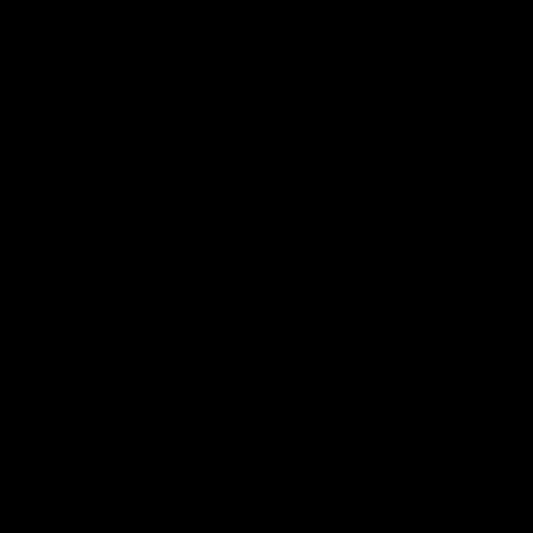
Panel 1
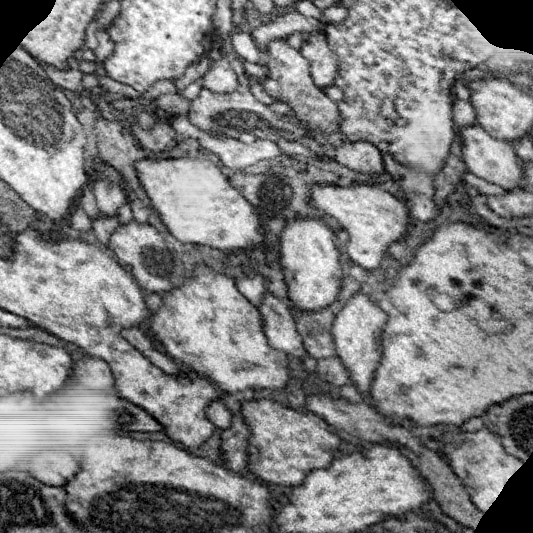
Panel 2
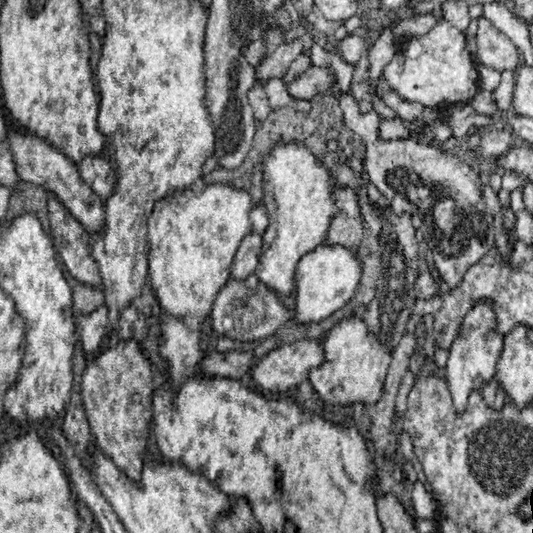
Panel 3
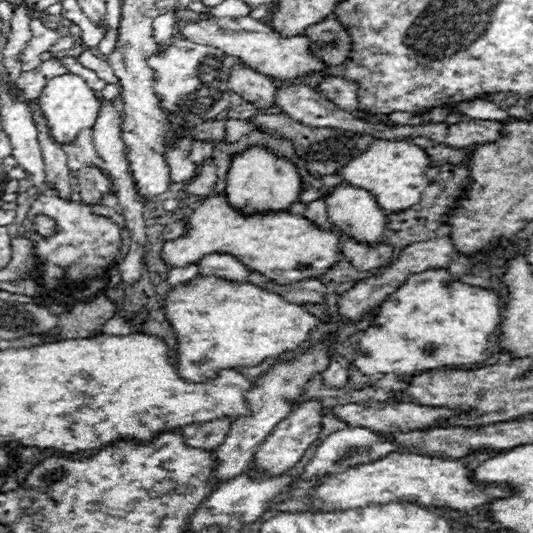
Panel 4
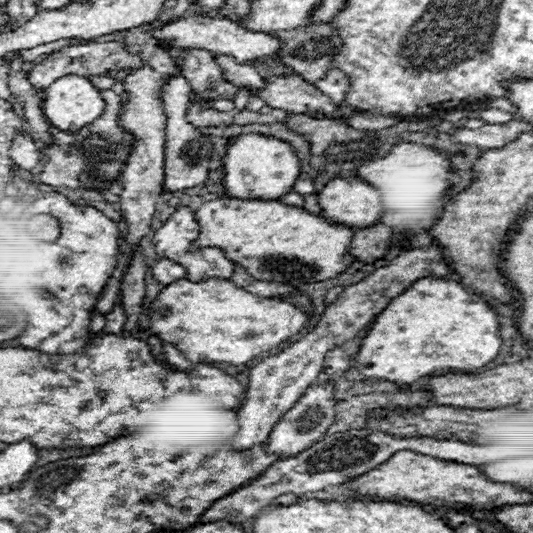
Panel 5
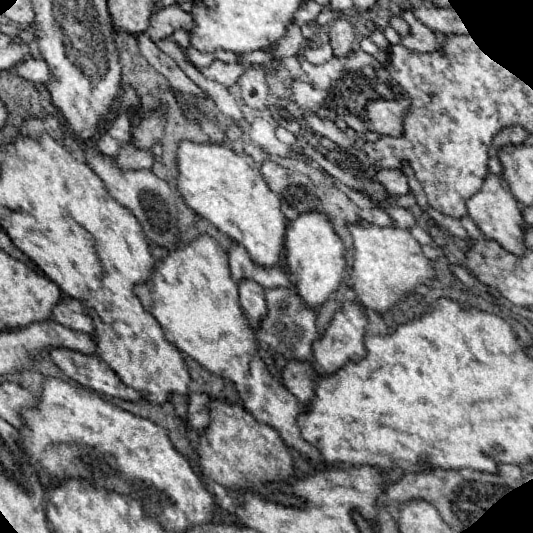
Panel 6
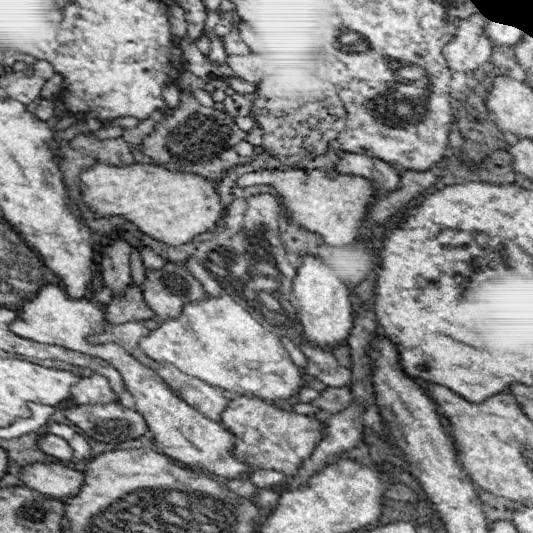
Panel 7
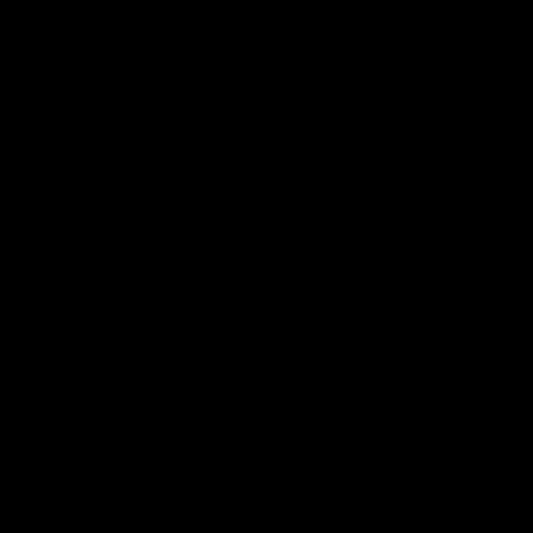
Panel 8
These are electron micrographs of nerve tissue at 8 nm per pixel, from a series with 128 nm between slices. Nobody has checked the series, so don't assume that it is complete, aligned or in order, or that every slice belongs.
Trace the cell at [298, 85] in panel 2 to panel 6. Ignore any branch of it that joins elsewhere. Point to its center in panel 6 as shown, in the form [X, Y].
[342, 37]

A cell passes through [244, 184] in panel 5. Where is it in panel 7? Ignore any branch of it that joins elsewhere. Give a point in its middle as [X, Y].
[321, 297]

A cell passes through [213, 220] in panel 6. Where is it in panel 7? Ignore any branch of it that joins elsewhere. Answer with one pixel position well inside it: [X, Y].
[171, 208]

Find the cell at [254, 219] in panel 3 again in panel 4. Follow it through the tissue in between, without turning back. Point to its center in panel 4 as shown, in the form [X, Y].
[178, 278]

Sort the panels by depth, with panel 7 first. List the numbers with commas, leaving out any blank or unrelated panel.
7, 2, 6, 3, 4, 5

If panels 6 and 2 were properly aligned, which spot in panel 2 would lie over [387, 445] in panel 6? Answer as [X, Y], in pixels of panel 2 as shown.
[437, 399]

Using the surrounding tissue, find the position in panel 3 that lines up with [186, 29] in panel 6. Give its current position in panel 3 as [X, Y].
[375, 40]

